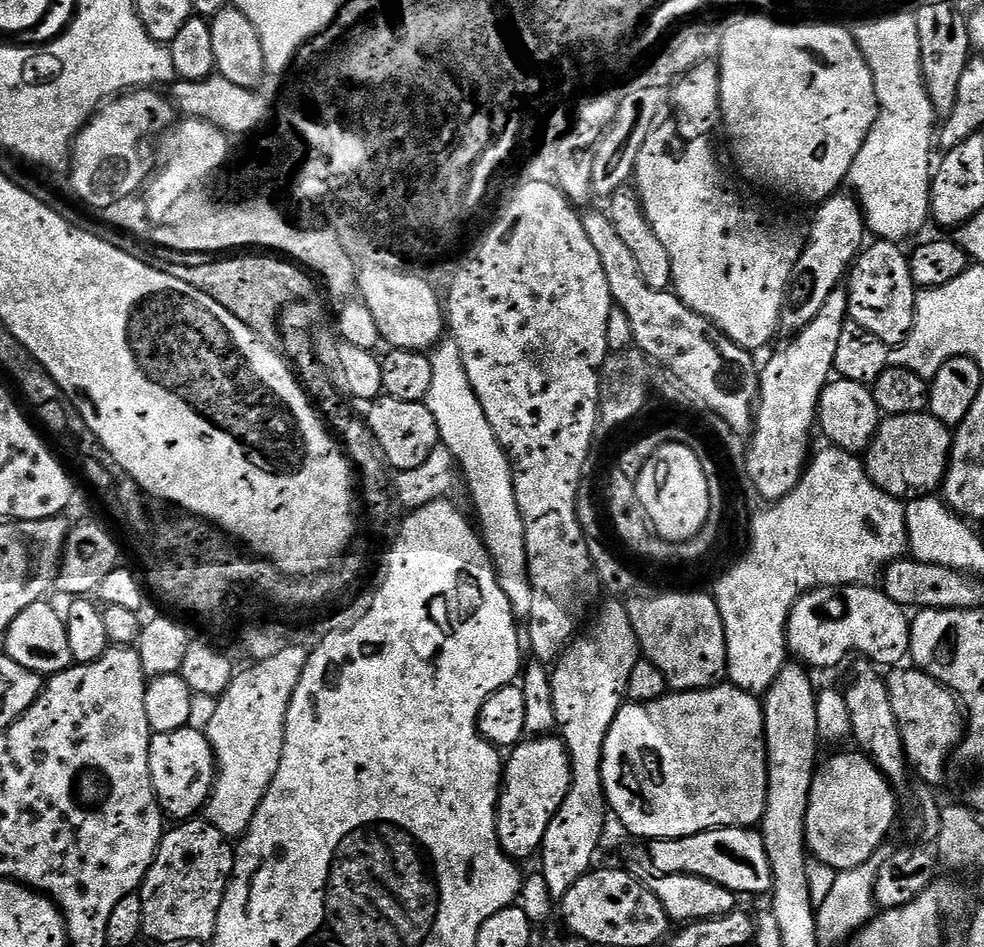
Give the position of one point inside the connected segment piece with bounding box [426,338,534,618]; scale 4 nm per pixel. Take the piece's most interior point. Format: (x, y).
(481, 462)

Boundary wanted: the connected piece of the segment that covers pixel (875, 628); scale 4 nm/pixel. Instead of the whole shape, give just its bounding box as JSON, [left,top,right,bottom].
[788,584,910,669]

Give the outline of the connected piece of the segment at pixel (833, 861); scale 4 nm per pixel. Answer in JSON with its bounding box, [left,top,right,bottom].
[806,750,896,870]

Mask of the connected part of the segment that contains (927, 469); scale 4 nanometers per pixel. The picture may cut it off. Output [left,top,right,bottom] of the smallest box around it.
[866,412,952,498]

